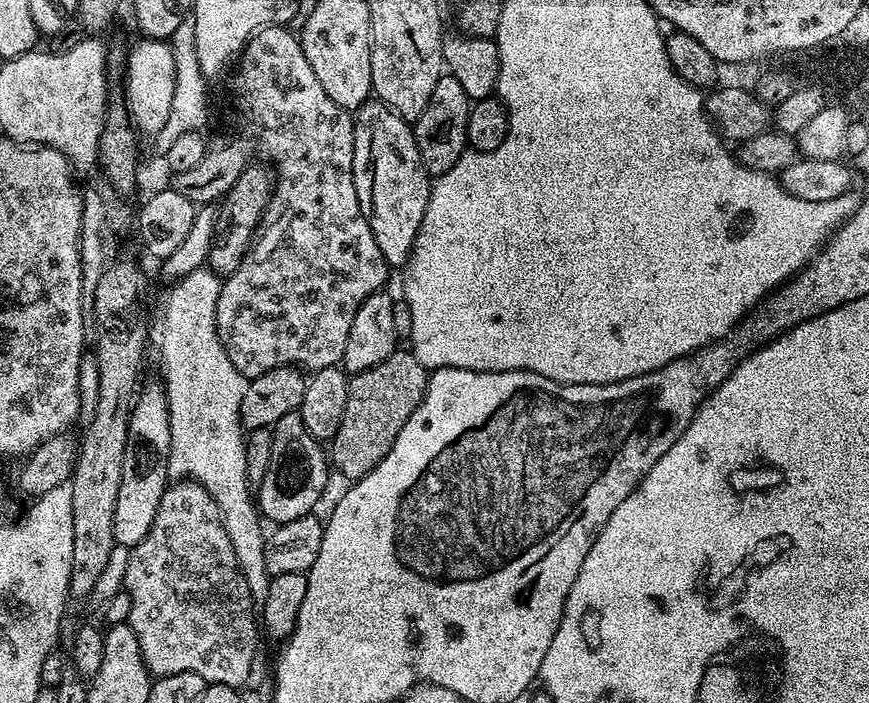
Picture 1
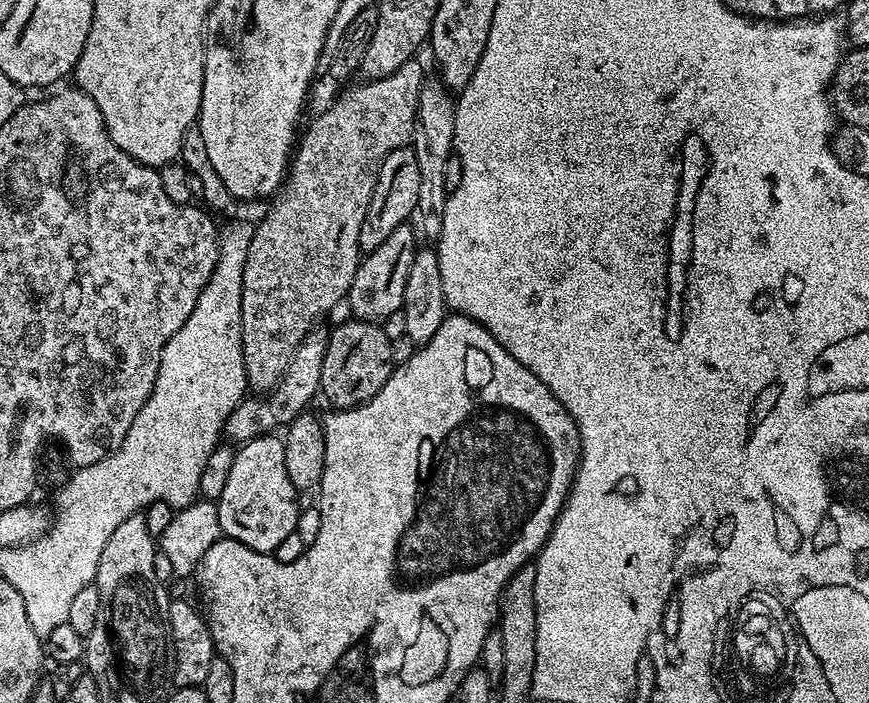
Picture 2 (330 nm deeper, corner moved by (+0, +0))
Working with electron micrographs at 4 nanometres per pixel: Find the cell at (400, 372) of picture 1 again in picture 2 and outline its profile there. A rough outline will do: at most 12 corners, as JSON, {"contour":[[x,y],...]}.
{"contour":[[348,318],[328,332],[320,392],[356,408],[386,386],[392,341]]}

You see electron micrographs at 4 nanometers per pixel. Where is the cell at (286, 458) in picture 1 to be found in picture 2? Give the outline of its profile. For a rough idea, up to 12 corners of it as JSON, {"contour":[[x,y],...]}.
{"contour":[[284,442],[239,445],[216,504],[220,531],[275,553],[302,504]]}

